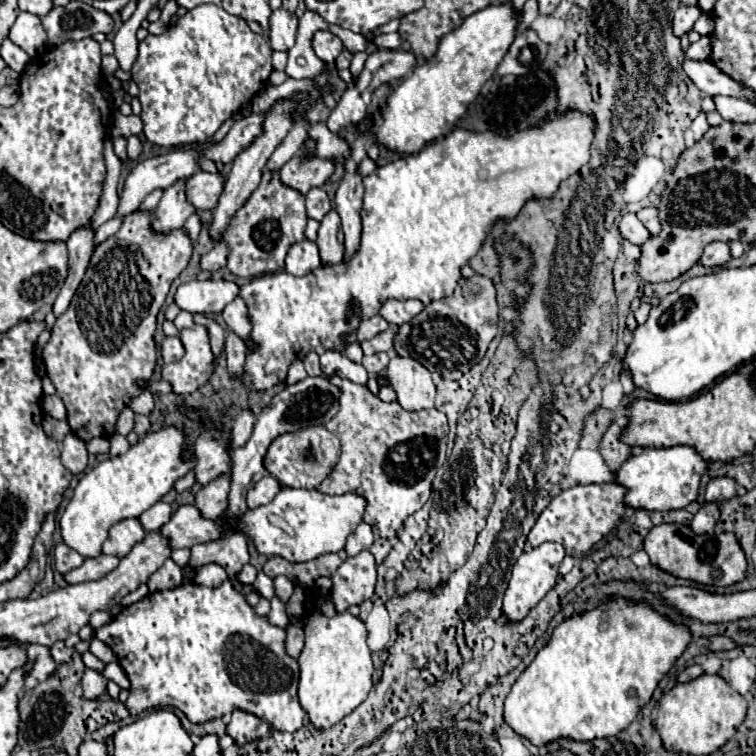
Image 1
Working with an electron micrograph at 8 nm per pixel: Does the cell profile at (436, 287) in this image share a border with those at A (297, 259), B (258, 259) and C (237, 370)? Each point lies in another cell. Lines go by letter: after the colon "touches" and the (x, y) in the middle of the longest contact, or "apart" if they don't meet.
A: touches (301, 275)
B: touches (267, 273)
C: touches (244, 364)

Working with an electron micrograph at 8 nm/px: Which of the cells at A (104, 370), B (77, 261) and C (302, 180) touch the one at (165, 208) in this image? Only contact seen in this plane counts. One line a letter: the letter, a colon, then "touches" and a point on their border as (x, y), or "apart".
A: touches (158, 233)
B: apart
C: apart

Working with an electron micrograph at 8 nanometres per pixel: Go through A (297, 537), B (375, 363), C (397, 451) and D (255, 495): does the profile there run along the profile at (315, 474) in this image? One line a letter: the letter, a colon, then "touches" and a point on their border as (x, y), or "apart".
A: touches (299, 487)
B: apart
C: touches (338, 453)
D: touches (275, 477)

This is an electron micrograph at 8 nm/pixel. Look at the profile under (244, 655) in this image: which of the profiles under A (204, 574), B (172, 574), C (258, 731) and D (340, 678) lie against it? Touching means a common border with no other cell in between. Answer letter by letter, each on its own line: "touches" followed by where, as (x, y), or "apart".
A: touches (208, 586)
B: touches (166, 589)
C: touches (253, 715)
D: touches (297, 687)

